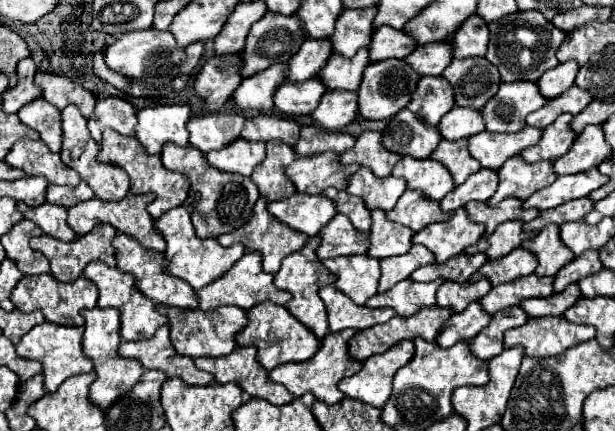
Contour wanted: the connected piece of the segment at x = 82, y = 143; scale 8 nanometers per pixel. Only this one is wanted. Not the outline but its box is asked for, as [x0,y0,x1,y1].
[61,105,129,201]

